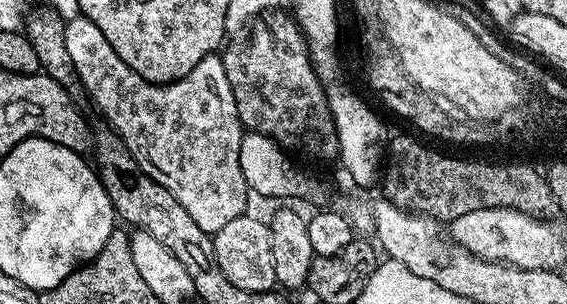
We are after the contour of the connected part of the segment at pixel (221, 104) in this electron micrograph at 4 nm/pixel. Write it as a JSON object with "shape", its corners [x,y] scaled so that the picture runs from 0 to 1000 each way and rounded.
{"shape":[[[146,56],[132,59],[122,59],[113,82],[116,174],[123,174],[132,257],[138,273],[141,260],[150,306],[162,322],[164,345],[183,375],[183,391],[190,401],[185,408],[210,444],[212,461],[222,477],[222,490],[233,507],[233,523],[243,530],[250,569],[272,582],[272,595],[279,595],[279,609],[286,609],[286,622],[300,622],[300,635],[307,635],[307,648],[314,648],[321,688],[328,688],[328,701],[335,701],[335,717],[347,734],[349,753],[356,753],[365,773],[379,773],[384,753],[392,753],[404,727],[413,727],[413,714],[432,704],[439,691],[437,651],[441,651],[441,632],[434,609],[434,582],[427,582],[427,543],[420,530],[420,503],[434,431],[420,385],[420,345],[413,332],[413,306],[406,293],[406,266],[399,253],[393,191],[381,174],[370,178],[356,201],[349,201],[349,214],[342,214],[342,227],[335,227],[335,240],[328,240],[328,253],[309,260],[305,273],[266,273],[250,253],[243,253],[243,240],[236,240],[236,227],[229,227],[229,214],[222,214],[222,201],[215,201],[215,188],[208,188],[208,174],[201,174],[194,135],[187,135],[185,112],[180,109],[180,95],[173,95],[173,82],[166,82],[166,69]]]}

